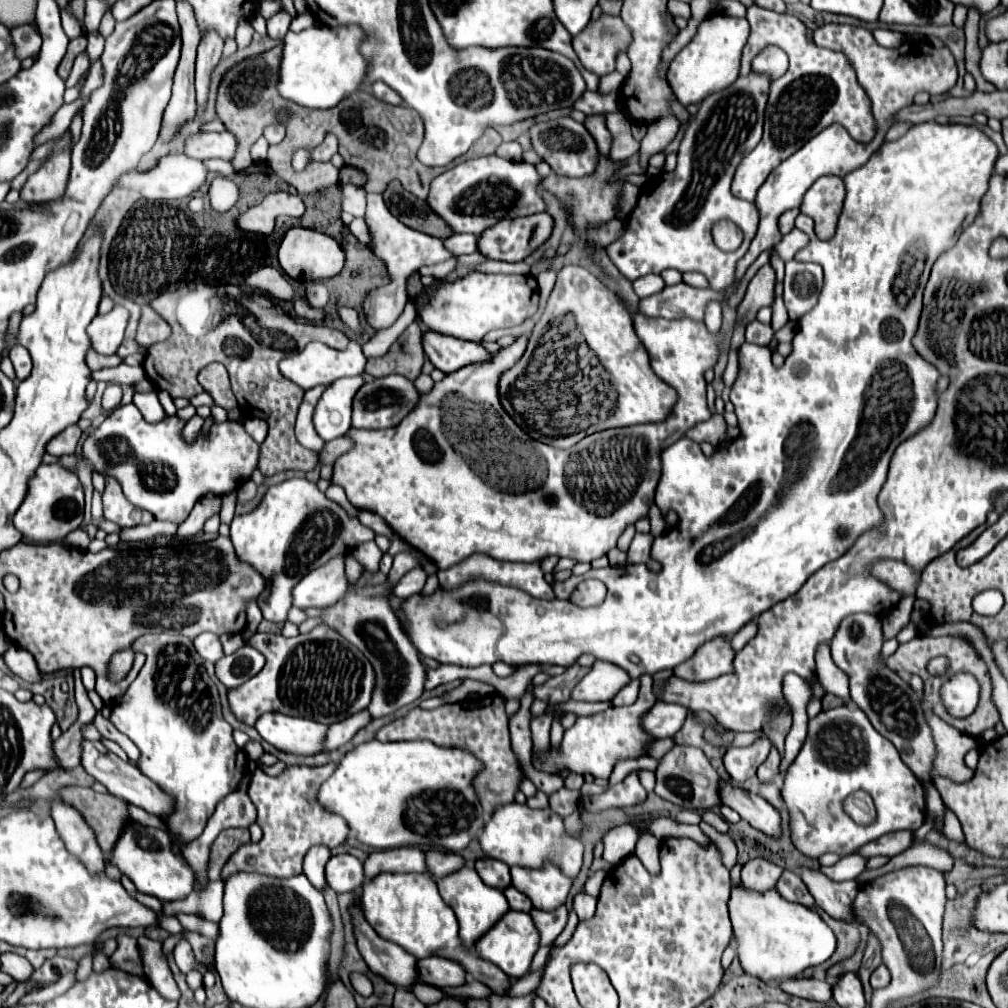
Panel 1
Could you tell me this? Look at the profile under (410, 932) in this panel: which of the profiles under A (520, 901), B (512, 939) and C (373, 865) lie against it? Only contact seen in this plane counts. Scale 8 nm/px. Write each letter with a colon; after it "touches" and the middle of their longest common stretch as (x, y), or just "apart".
A: apart
B: touches (499, 968)
C: touches (397, 872)

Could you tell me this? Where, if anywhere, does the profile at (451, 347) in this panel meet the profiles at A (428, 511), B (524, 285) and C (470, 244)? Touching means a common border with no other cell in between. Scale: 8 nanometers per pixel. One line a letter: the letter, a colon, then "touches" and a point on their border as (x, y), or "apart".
A: touches (469, 364)
B: touches (455, 336)
C: apart

